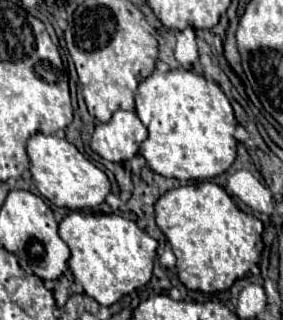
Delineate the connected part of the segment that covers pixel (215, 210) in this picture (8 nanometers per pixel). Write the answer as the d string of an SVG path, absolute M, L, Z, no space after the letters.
M195 182L167 190L155 204L155 220L177 258L177 276L189 290L221 292L245 276L263 252L263 224L241 212L215 182Z

